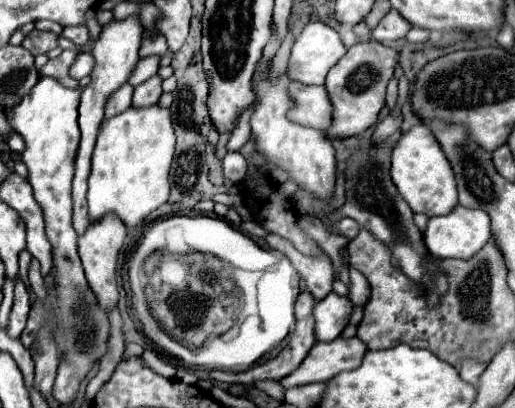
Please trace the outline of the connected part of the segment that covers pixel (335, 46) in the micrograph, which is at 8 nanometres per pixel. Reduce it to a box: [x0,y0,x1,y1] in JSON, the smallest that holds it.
[288,21,346,85]

